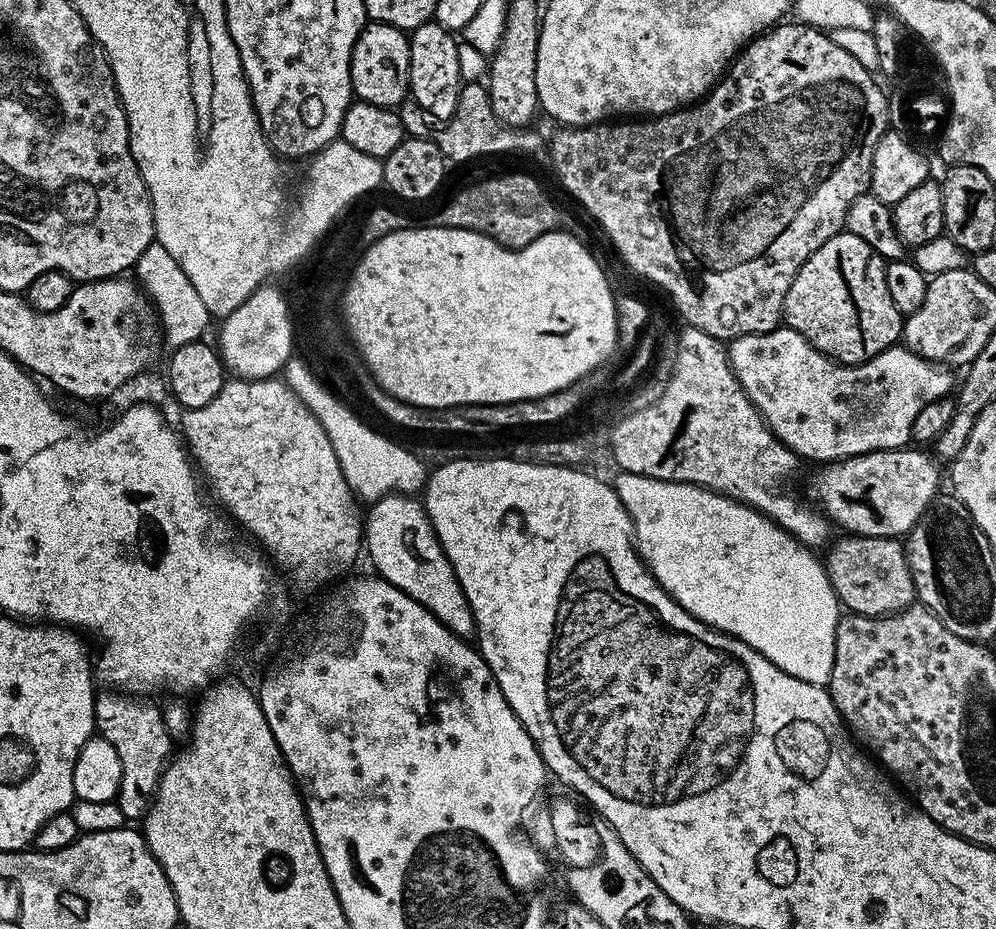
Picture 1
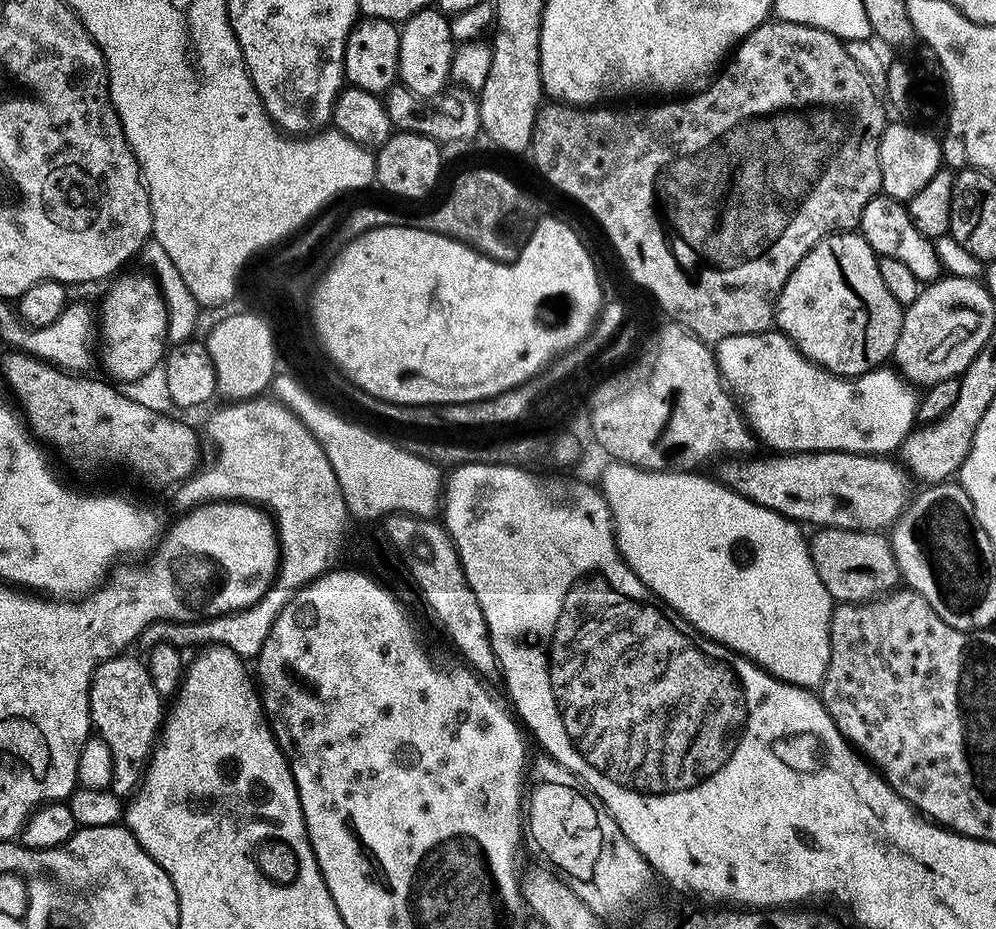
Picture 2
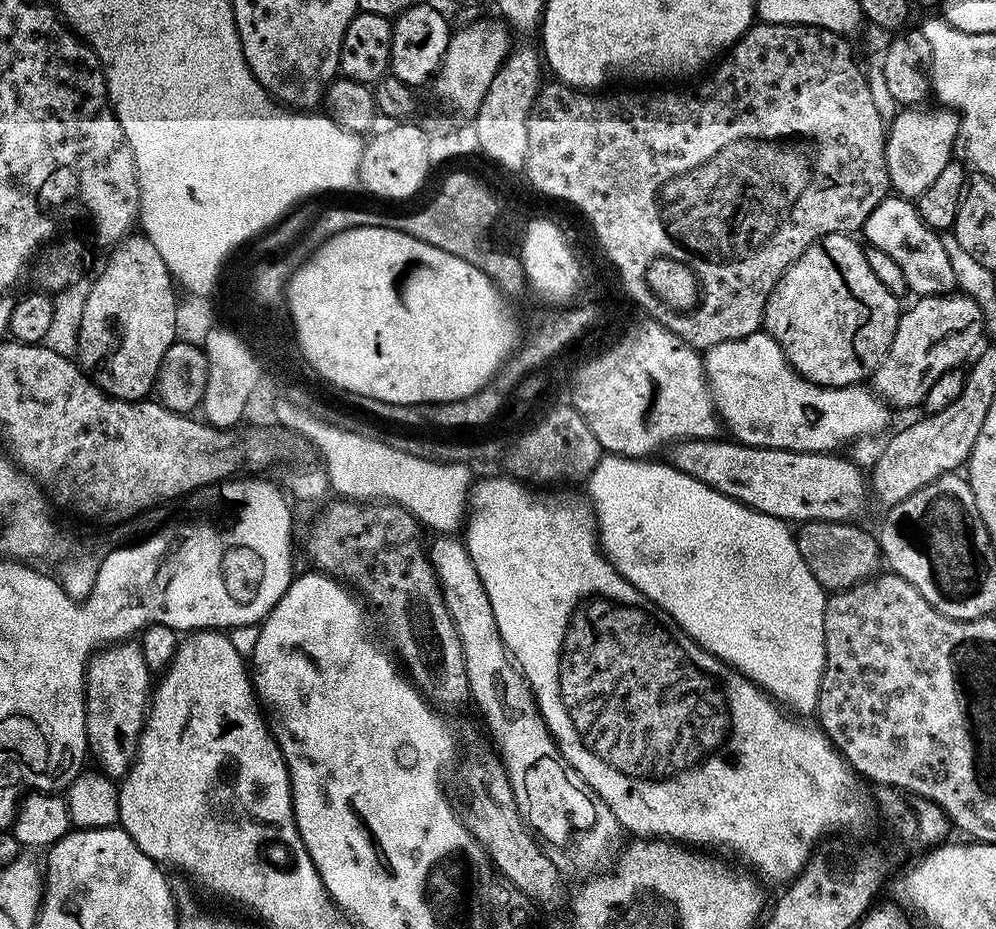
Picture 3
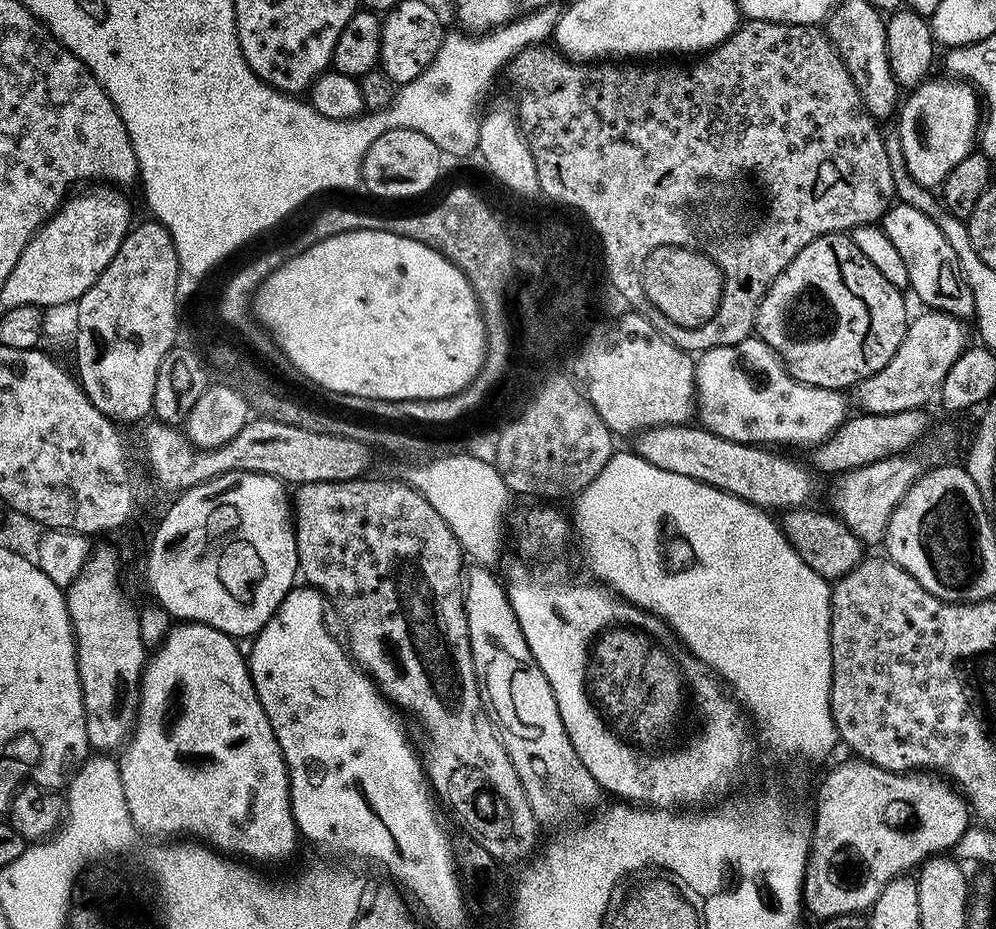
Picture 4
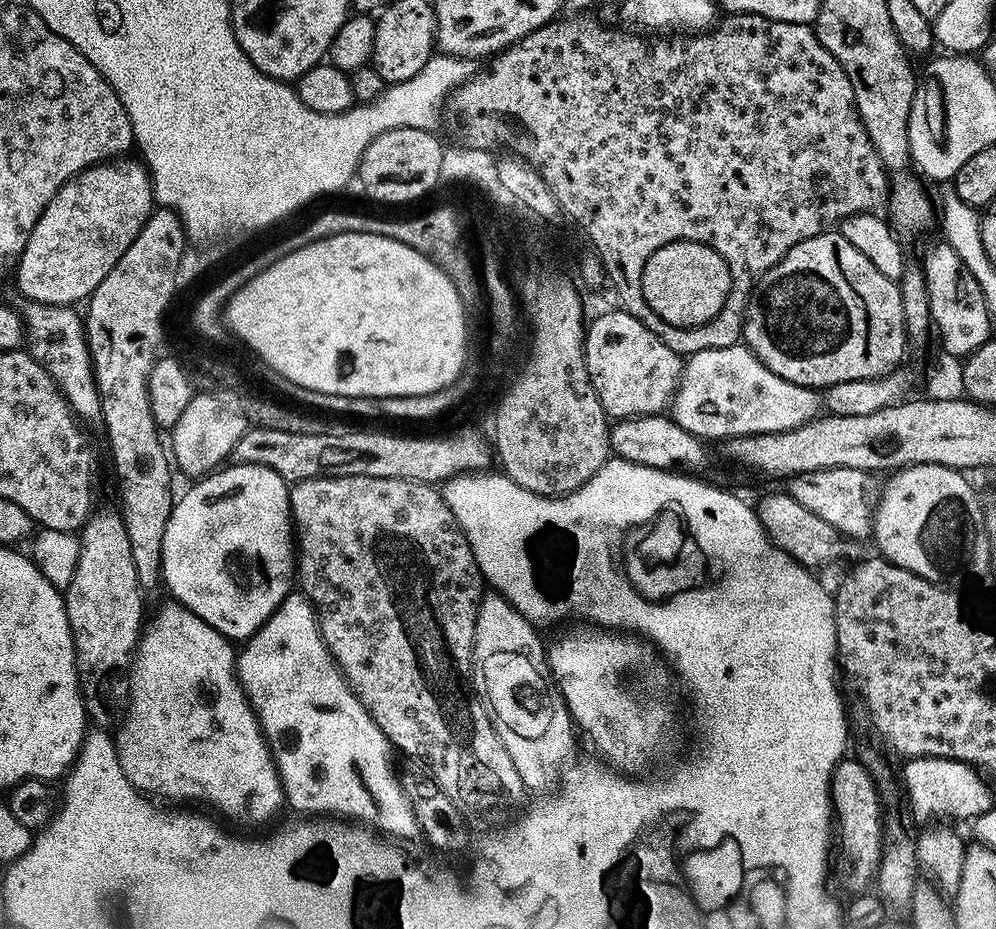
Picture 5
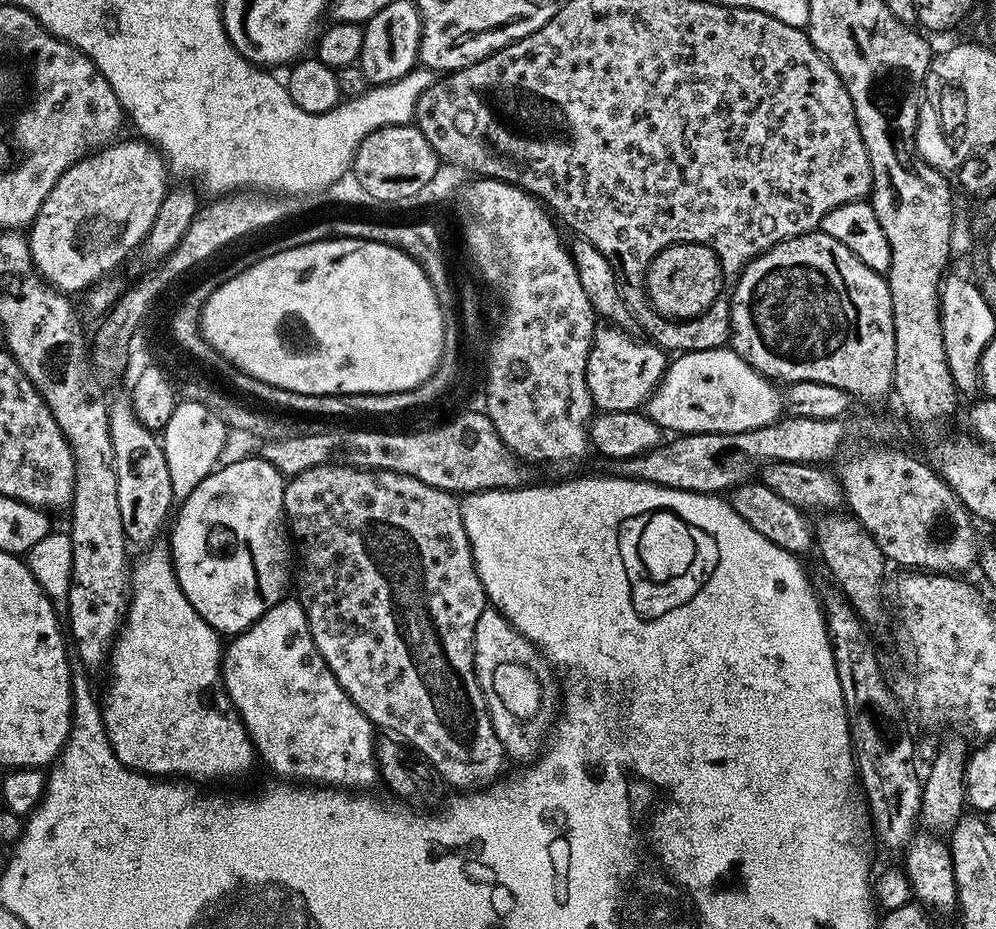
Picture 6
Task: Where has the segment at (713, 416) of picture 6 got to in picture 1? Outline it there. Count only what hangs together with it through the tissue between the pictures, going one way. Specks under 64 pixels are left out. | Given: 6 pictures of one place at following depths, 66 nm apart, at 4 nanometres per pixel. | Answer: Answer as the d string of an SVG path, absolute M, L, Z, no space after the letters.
M787 326L775 328L773 332L759 332L757 336L739 336L737 340L731 341L727 345L728 361L732 363L734 374L738 382L744 388L744 393L750 398L750 402L760 411L761 416L771 428L772 433L786 445L797 457L815 462L831 462L833 460L844 460L848 456L861 456L867 452L885 452L887 448L902 448L912 440L912 427L914 418L918 418L918 410L935 400L943 400L953 391L954 380L947 367L943 364L934 364L930 360L924 360L918 354L914 354L909 348L903 346L893 346L882 354L870 358L865 364L838 364L831 360L829 356L823 356L815 346L802 334L798 334Z

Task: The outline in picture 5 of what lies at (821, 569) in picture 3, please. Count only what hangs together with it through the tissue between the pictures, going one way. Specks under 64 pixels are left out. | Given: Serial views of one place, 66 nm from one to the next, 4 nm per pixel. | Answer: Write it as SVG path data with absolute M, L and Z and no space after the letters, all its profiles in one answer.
M787 490L772 492L769 496L762 497L760 501L755 501L754 509L770 542L792 560L797 560L804 568L817 570L816 568L824 568L839 558L842 543L840 531L830 526L830 522L818 518L818 514L806 510L806 506L794 502L794 498Z

